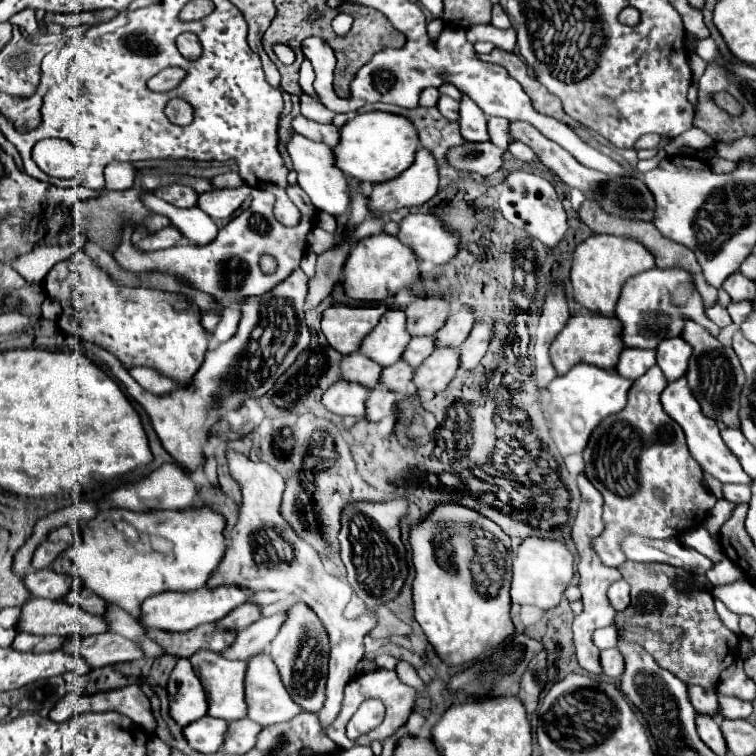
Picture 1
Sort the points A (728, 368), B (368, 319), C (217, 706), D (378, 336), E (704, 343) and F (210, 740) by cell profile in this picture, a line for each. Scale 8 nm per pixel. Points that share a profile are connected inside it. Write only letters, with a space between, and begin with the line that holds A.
A E
B
C
D
F

